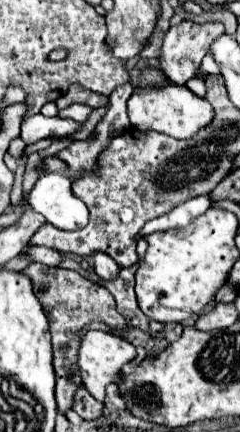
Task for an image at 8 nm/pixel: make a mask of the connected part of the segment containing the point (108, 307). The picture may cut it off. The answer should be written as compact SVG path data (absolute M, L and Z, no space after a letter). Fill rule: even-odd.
M32 263L22 271L30 281L34 283L34 295L38 297L42 309L46 311L50 319L50 335L52 335L52 349L54 349L54 369L56 369L56 401L60 413L66 415L66 411L72 409L74 403L74 391L82 385L82 377L78 375L78 347L80 347L80 333L82 329L88 329L90 323L106 323L108 327L120 331L122 339L130 341L134 347L144 347L148 355L156 355L154 339L150 333L144 333L136 327L130 327L122 315L116 311L114 297L98 283L92 283L90 279L82 277L80 273L62 269L62 267L46 267L40 263Z

